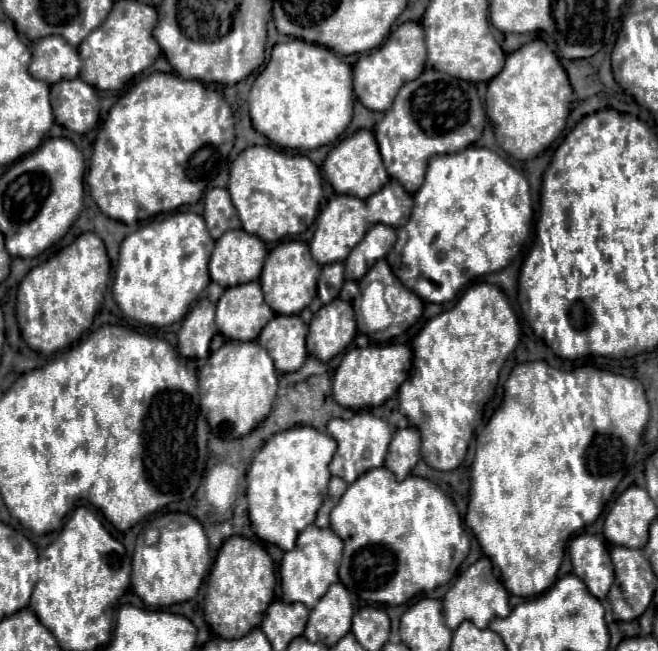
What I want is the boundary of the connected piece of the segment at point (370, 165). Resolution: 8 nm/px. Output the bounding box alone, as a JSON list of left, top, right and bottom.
[322,129,390,199]

